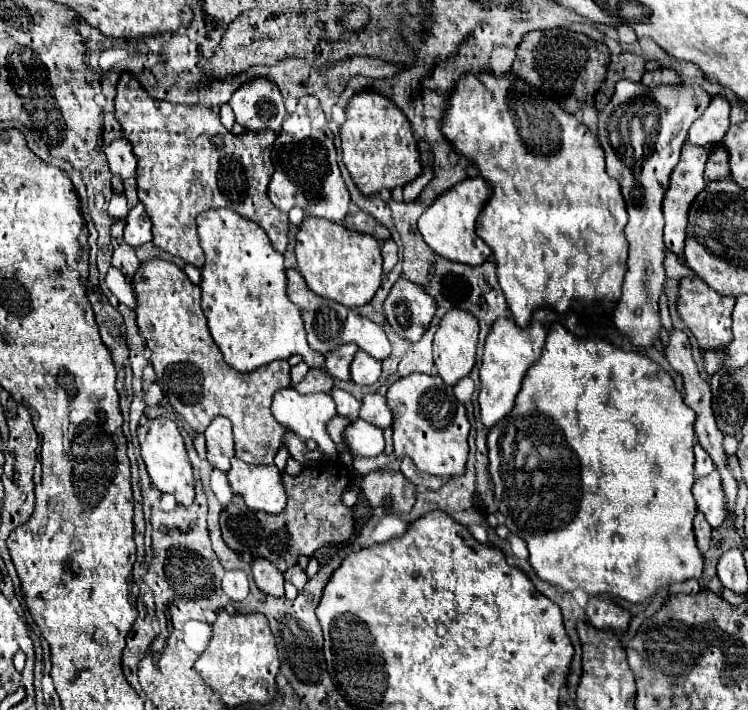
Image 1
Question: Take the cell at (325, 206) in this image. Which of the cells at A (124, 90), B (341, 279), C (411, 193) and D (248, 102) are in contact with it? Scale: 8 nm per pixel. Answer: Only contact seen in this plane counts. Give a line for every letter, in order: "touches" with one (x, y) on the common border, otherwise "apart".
A: touches (270, 179)
B: touches (325, 218)
C: apart
D: touches (282, 124)

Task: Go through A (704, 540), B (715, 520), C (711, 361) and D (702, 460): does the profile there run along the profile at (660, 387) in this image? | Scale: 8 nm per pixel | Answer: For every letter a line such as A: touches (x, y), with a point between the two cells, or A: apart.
A: touches (694, 534)
B: touches (693, 494)
C: apart
D: touches (693, 459)

